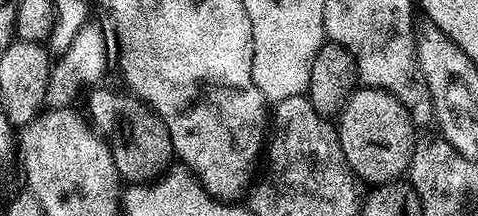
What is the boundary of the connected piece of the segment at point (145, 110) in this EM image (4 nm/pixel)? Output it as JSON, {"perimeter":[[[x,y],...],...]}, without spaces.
{"perimeter":[[[104,86],[89,92],[93,126],[98,129],[106,127],[107,133],[110,134],[106,135],[112,157],[115,158],[116,169],[127,184],[153,183],[171,166],[170,159],[175,158],[172,137],[164,121],[141,99],[128,93],[121,95],[118,91],[109,91]]]}

